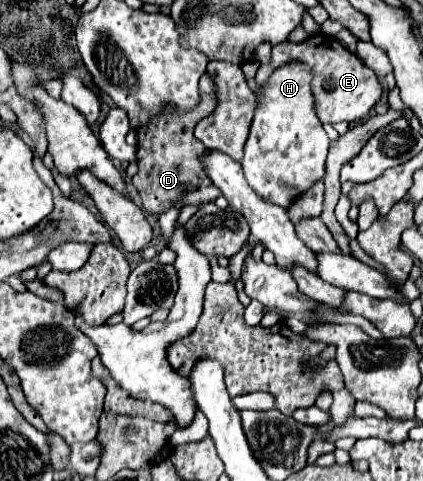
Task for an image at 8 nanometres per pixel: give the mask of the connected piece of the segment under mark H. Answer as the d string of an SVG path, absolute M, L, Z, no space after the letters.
M290 61L278 67L256 95L254 119L244 145L242 169L250 187L264 199L288 207L290 201L304 193L316 179L324 177L324 161L328 155L328 135L316 115L316 99L310 87L312 67Z

